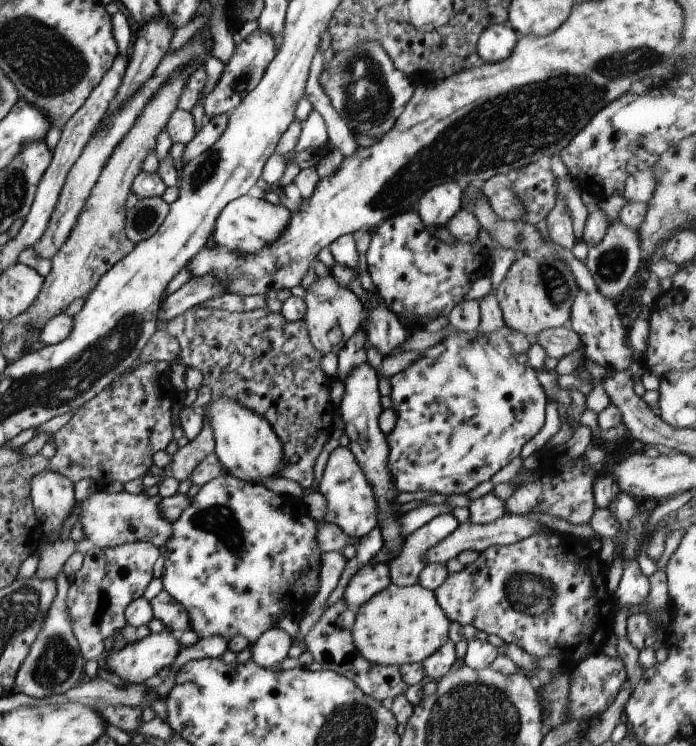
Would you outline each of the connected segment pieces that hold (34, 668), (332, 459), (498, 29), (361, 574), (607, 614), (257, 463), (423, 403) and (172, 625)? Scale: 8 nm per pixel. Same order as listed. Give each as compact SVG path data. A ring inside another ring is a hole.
M64 580L57 586L57 593L46 614L46 620L36 640L32 642L28 656L23 659L22 666L16 673L14 690L18 693L27 694L32 698L46 698L65 693L85 680L84 669L87 660L82 656L68 616L68 586L70 584Z
M339 446L330 453L318 491L326 498L328 504L323 517L326 522L336 524L348 536L360 539L376 528L378 504L376 504L374 488L364 476L364 471L360 470L360 465L349 447Z
M508 23L489 26L478 38L477 52L486 64L502 62L510 58L519 37L520 34Z
M388 562L367 563L348 582L343 600L350 606L359 608L378 592L382 592L390 583Z
M545 531L511 545L490 546L479 552L478 558L461 572L450 573L444 584L434 591L440 608L451 623L473 625L477 630L498 636L507 644L520 646L534 657L556 656L563 661L567 671L553 670L553 679L537 689L542 706L541 721L543 727L548 726L550 730L569 720L568 684L572 670L588 656L604 652L606 644L614 640L613 610L605 583L608 569L588 542L586 538Z
M218 398L214 402L209 402L208 412L206 412L206 418L214 430L215 449L214 454L218 456L218 460L222 462L224 469L238 477L244 482L252 484L261 484L267 478L280 478L278 472L282 468L282 460L284 460L284 452L282 452L282 442L278 440L276 432L272 428L271 424L259 414L244 408L240 402L232 400L232 398Z
M506 325L502 328L498 328L496 332L490 332L490 334L478 334L478 332L464 332L461 330L452 329L452 332L448 334L448 338L444 338L440 344L436 344L427 351L424 351L424 355L418 360L414 361L403 372L394 375L390 379L390 386L392 386L392 392L389 394L390 400L392 400L392 407L396 410L396 426L390 434L386 435L388 440L388 446L390 446L390 452L388 452L388 468L390 468L390 475L392 476L392 482L394 482L394 488L401 492L438 492L441 494L467 494L474 489L478 484L491 480L492 476L496 474L501 468L504 468L509 462L512 462L514 458L520 457L520 452L526 444L529 442L544 426L544 410L546 408L547 397L544 393L544 388L540 385L538 378L536 377L535 369L531 367L528 360L528 348L532 343L532 339L516 332Z
M162 590L156 597L150 600L153 616L162 621L173 634L180 635L190 628L188 612L178 602L174 600L166 590Z

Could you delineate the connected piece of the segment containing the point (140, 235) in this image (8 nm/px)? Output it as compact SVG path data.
M161 196L139 199L133 208L126 211L126 236L128 236L134 244L138 244L154 236L160 226L162 226L164 220L166 220L169 212L169 204L164 202Z

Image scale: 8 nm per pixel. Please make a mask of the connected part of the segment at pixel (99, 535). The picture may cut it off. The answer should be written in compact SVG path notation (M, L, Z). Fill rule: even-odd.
M99 489L92 496L88 496L84 502L76 503L75 507L80 508L79 519L83 534L86 534L86 539L90 540L95 547L116 548L122 544L146 541L161 549L168 544L168 538L172 536L174 522L162 516L160 500L164 500L160 494L150 496L146 491L140 494L126 491L108 493L104 489Z

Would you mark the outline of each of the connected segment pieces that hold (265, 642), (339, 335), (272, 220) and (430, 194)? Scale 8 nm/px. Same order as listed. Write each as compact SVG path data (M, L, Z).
M280 627L266 630L258 640L252 644L251 659L260 668L272 669L280 664L292 646L291 636Z
M330 273L322 278L316 277L314 282L305 289L306 296L303 299L306 302L306 314L303 321L312 346L323 355L328 352L338 354L346 346L346 342L362 328L361 325L366 316L362 301L351 289L340 286Z
M247 194L242 195L240 198L230 201L220 212L220 216L214 224L212 242L232 252L256 254L280 238L280 234L286 230L286 226L290 222L290 216L292 216L290 210L284 205L272 204L264 197L259 199Z
M449 182L434 187L419 198L417 213L431 235L438 228L446 228L448 222L463 208L462 192L458 184Z

